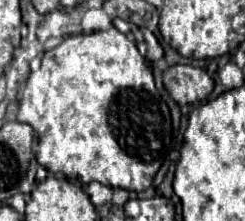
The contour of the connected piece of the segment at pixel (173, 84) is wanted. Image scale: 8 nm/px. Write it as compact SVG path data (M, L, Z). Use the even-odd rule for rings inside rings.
M172 65L164 71L164 87L178 105L190 105L204 101L210 95L214 81L200 67Z

